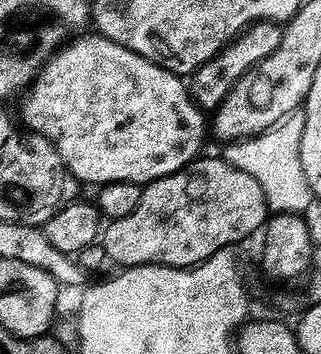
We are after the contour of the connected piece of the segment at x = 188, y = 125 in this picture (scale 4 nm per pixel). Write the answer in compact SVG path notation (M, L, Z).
M99 32L89 33L66 41L40 67L21 106L21 116L26 124L37 136L52 142L63 164L81 184L144 184L188 166L202 153L201 141L205 134L207 138L206 115L205 118L201 115L204 114L202 107L189 95L188 85L172 70L155 65L151 60L123 48L123 44L115 44Z

